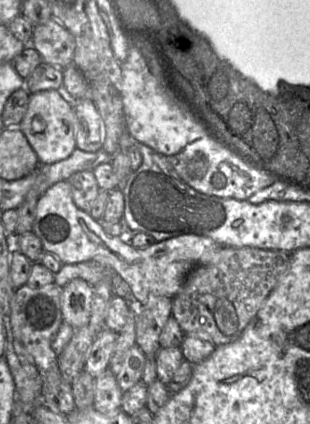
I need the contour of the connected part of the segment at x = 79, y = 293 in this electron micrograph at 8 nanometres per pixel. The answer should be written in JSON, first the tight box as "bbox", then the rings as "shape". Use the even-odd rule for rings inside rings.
{"bbox":[61,278,94,329],"shape":[[[76,278],[61,289],[63,321],[75,329],[86,326],[91,317],[94,287],[85,280]]]}

